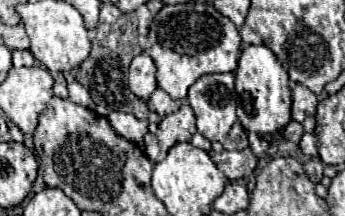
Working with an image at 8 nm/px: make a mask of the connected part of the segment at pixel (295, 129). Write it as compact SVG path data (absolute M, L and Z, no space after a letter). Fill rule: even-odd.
M291 120L291 122L285 126L285 130L283 130L283 136L285 136L287 140L299 142L299 140L301 140L301 136L303 136L303 126L301 126L299 122Z

